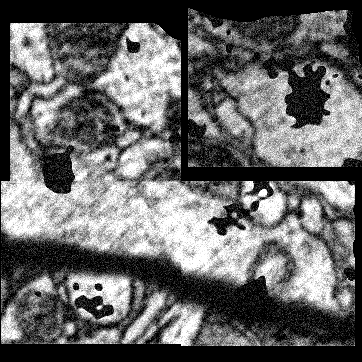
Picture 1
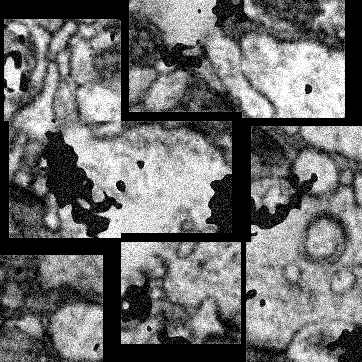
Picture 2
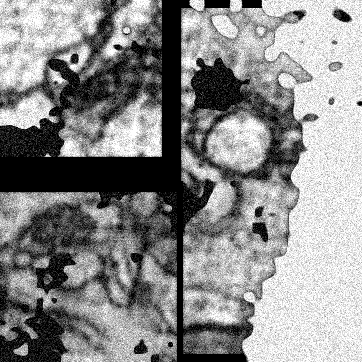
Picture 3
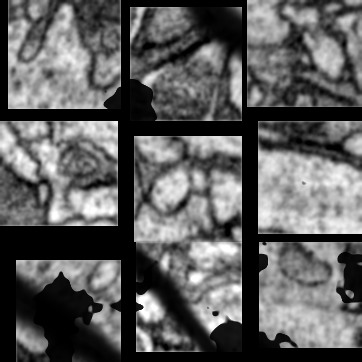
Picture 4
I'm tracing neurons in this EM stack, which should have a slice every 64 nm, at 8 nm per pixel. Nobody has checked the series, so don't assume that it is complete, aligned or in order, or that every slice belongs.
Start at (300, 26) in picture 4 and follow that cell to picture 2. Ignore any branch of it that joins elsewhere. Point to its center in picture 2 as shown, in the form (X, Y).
(223, 51)

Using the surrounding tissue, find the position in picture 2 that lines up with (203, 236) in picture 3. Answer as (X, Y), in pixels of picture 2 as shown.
(331, 272)

